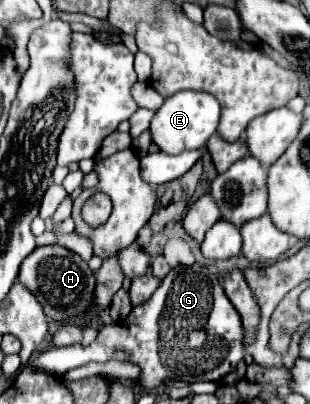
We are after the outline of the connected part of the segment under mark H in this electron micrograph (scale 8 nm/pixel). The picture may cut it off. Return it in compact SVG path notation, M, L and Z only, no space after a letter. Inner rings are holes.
M57 244L37 246L27 256L27 260L23 260L17 280L39 300L47 320L53 320L57 324L71 322L71 320L75 320L75 316L83 316L83 314L91 312L91 308L95 304L93 270L87 266L87 262L79 254L75 254L63 246L57 246Z

